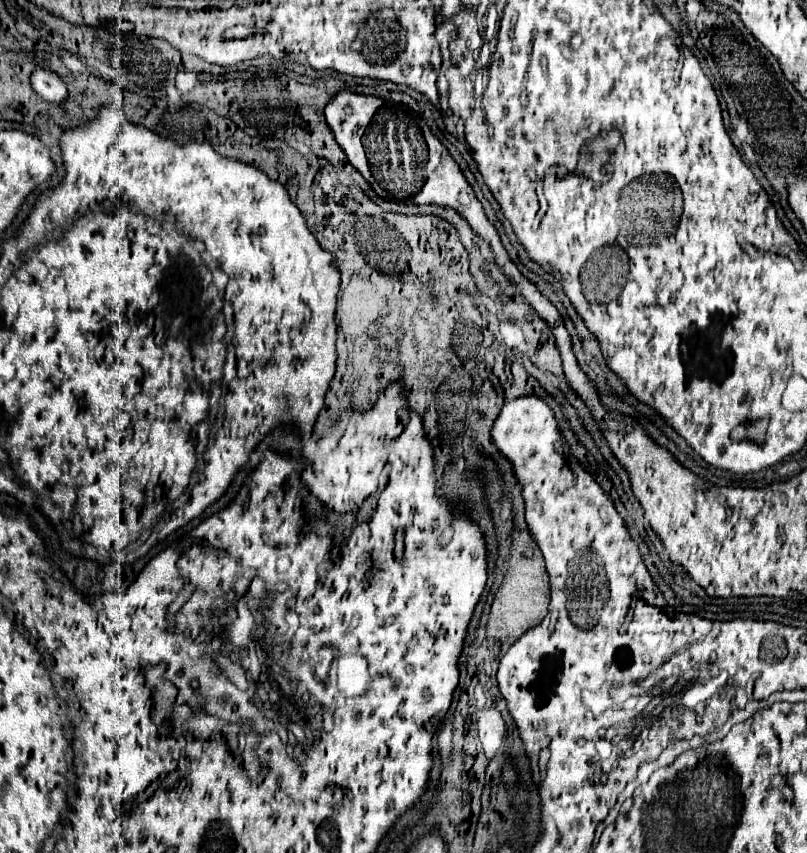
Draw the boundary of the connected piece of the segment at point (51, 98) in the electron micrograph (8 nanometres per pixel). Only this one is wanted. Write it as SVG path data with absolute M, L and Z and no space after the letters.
M35 70L31 84L33 84L33 90L47 102L59 102L67 98L67 88L63 80L49 70Z

